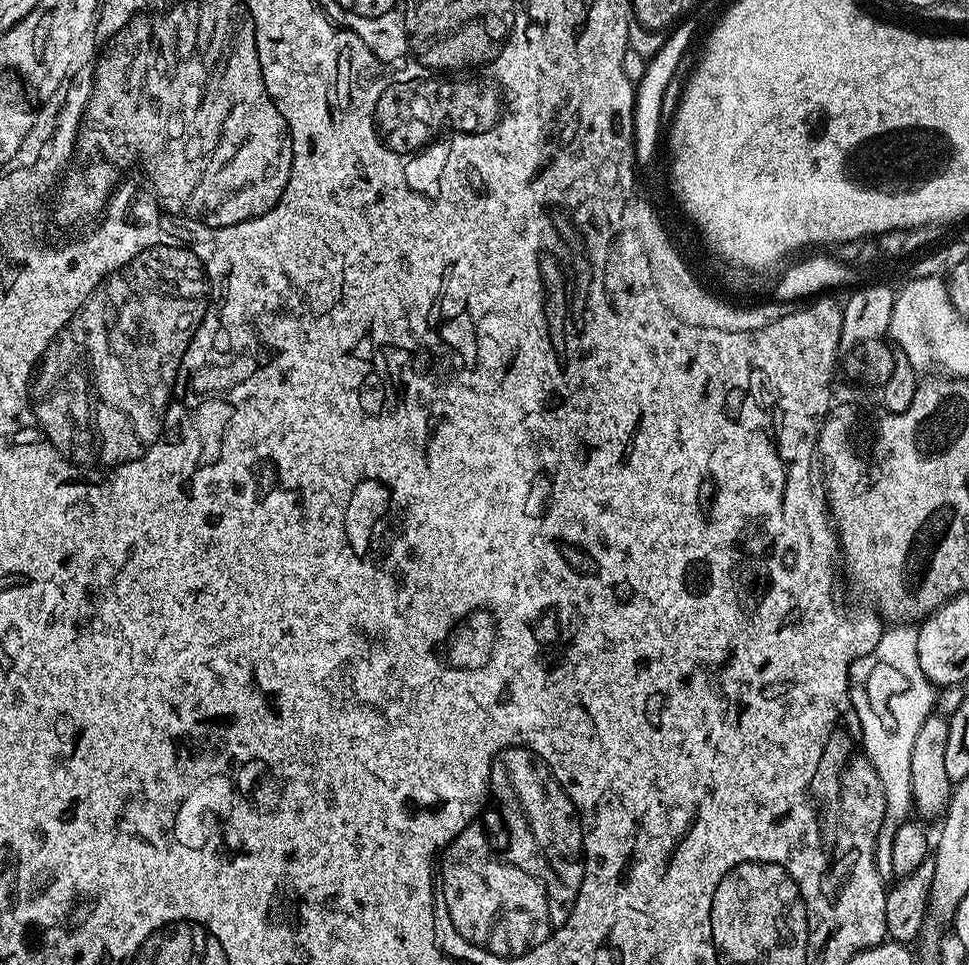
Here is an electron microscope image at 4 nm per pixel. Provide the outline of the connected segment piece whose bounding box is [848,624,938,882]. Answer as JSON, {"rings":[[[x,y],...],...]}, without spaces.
{"rings":[[[907,624],[889,627],[882,634],[878,646],[870,654],[860,656],[852,663],[848,672],[852,705],[860,723],[860,744],[864,759],[874,766],[878,782],[882,782],[882,794],[886,794],[886,814],[882,830],[876,839],[876,869],[880,879],[893,879],[890,862],[890,846],[898,826],[902,826],[914,812],[912,802],[912,775],[910,774],[910,753],[914,737],[926,718],[933,715],[938,704],[937,689],[922,674],[918,666],[918,631]]]}

